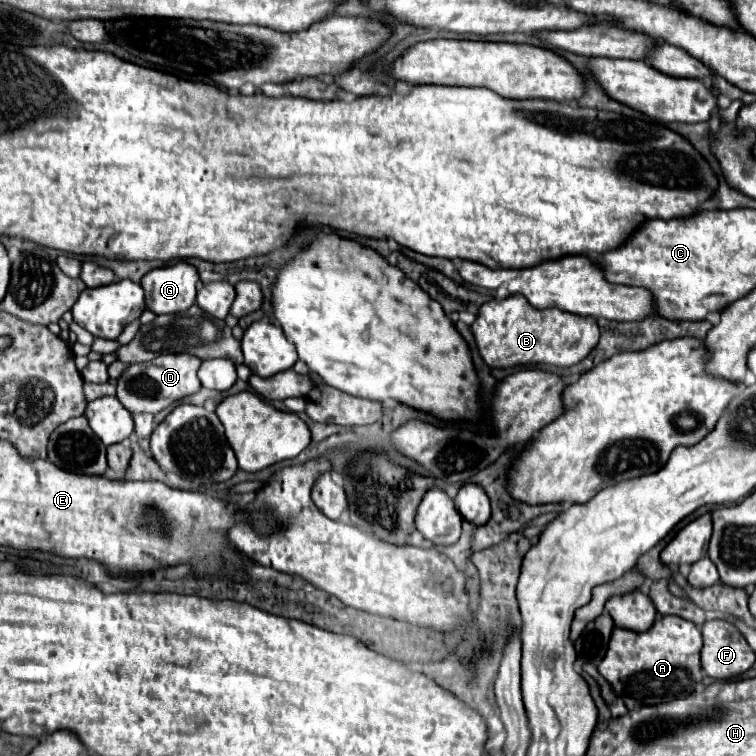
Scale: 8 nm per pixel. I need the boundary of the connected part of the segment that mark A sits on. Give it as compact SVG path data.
M662 616L646 632L616 626L598 670L630 710L646 704L662 704L678 696L690 696L702 682L702 644L702 632L696 624L680 616Z

